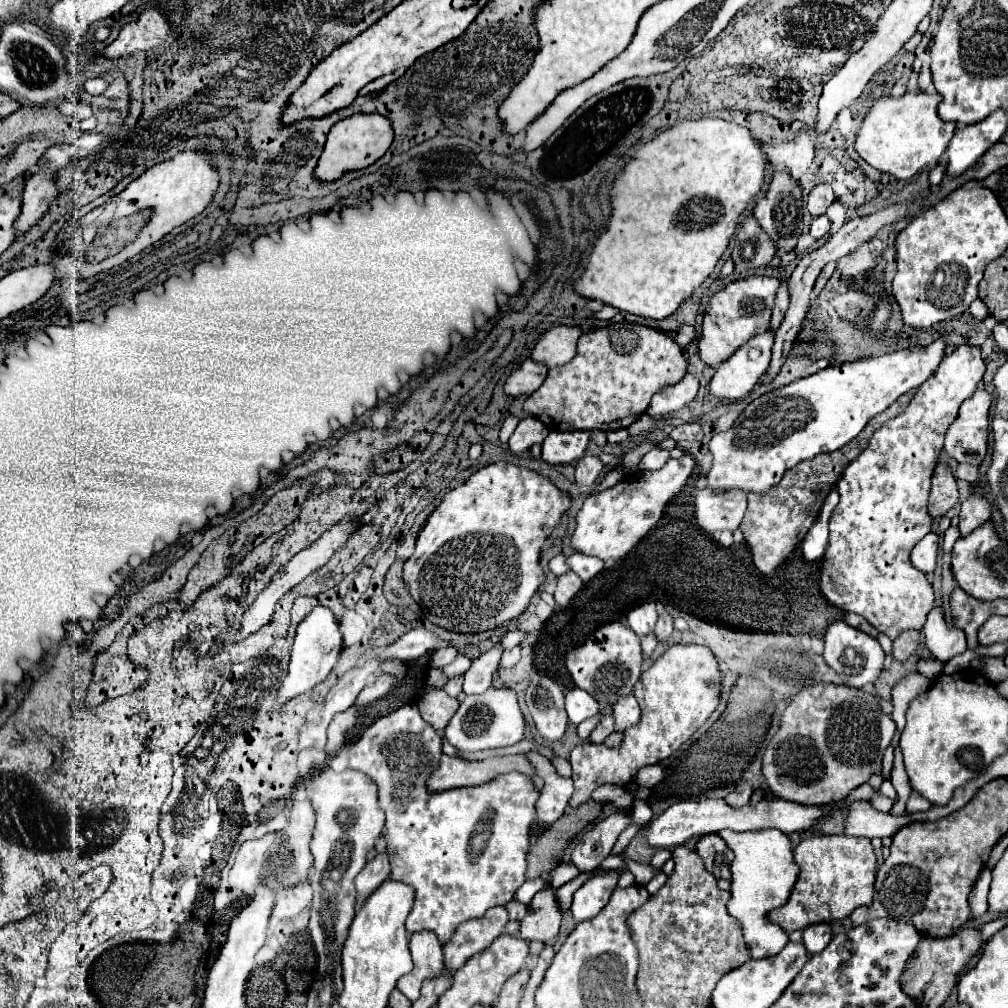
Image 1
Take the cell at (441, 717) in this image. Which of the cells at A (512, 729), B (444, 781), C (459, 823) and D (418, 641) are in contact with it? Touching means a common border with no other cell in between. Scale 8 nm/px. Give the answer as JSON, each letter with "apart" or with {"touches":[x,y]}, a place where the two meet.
{"A":{"touches":[450,718]},"B":"apart","C":{"touches":[425,720]},"D":"apart"}

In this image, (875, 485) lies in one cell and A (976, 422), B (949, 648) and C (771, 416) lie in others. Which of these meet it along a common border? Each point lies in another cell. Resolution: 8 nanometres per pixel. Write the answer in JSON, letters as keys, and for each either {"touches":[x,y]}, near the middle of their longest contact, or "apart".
{"A":{"touches":[956,416]},"B":{"touches":[926,616]},"C":{"touches":[932,374]}}

